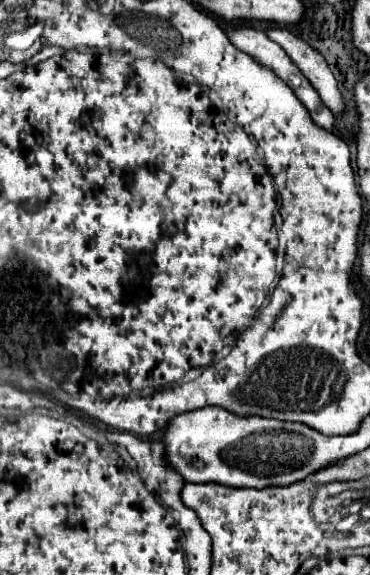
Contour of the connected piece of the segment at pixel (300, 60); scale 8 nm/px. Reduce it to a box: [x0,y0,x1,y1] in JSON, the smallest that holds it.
[266,27,344,115]

